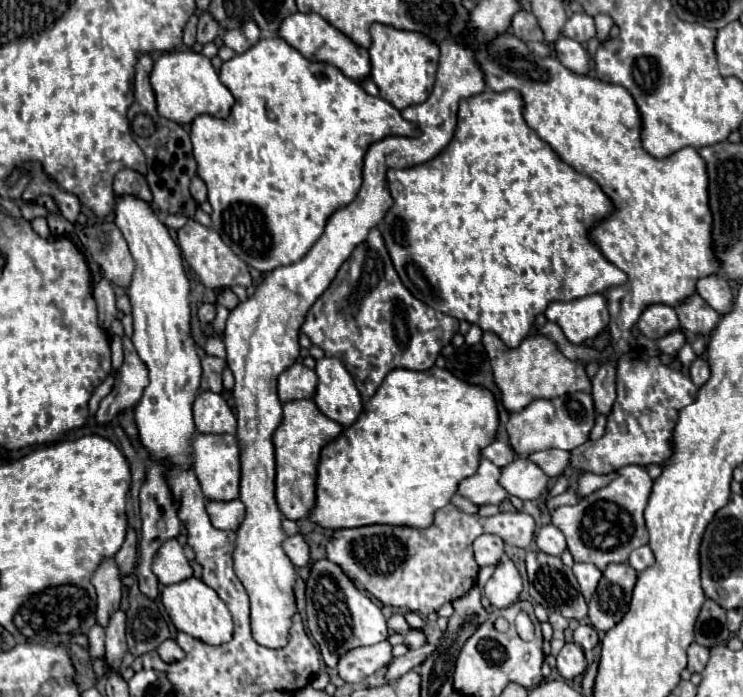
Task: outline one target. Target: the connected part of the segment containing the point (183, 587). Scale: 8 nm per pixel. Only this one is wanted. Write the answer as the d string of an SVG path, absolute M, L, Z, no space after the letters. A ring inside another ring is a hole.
M190 577L182 583L176 585L168 585L162 591L162 603L172 619L172 623L176 625L178 631L188 633L208 645L222 645L228 643L232 637L232 615L228 611L228 607L224 605L224 601L216 595L214 589L210 589L202 579Z

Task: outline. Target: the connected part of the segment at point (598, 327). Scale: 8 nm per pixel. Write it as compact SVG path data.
M586 295L574 301L554 301L546 309L548 321L560 325L574 345L594 339L610 321L604 295Z

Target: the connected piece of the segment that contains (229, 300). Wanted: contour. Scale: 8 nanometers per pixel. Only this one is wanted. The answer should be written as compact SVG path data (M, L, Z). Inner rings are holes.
M224 289L224 291L218 295L218 303L220 303L220 305L224 305L226 309L230 309L230 311L232 311L232 309L234 309L240 301L238 301L238 297L232 293L232 289Z

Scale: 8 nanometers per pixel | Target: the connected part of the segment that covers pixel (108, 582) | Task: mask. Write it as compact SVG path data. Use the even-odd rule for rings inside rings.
M104 559L102 565L92 575L92 585L98 593L98 609L96 609L96 623L106 629L106 621L110 619L110 613L116 613L120 609L122 599L122 583L120 573L114 559Z

